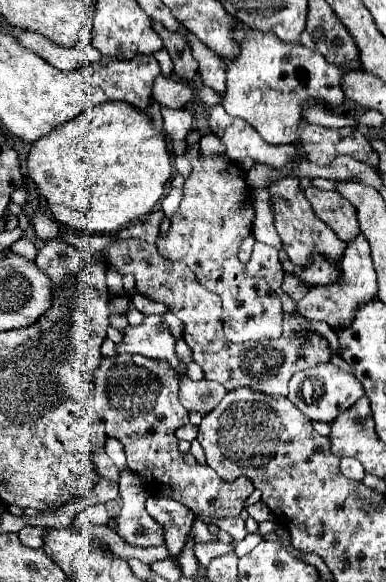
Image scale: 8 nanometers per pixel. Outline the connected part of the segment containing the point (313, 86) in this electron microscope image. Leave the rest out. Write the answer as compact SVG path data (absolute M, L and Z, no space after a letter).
M235 26L235 30L231 32L235 42L239 44L239 56L235 58L221 58L225 62L225 72L227 72L227 90L225 90L225 98L223 98L223 106L231 116L243 118L247 120L265 142L269 144L291 144L297 142L297 126L301 122L301 110L303 104L309 100L319 100L325 102L327 106L333 108L341 108L343 106L343 90L341 90L341 74L343 70L351 70L351 68L361 68L359 62L351 62L345 66L337 66L337 64L329 64L323 54L317 54L315 50L309 50L303 44L297 42L283 42L279 40L273 32L261 32L261 30L253 30L253 28L243 28L243 26Z

